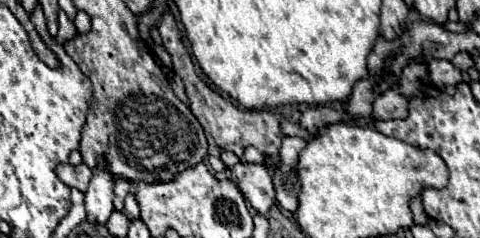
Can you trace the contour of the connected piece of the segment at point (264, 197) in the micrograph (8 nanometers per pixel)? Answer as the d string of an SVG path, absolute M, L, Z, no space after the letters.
M238 163L230 167L232 179L248 203L260 213L266 215L268 209L274 205L274 165L254 165L254 163Z

